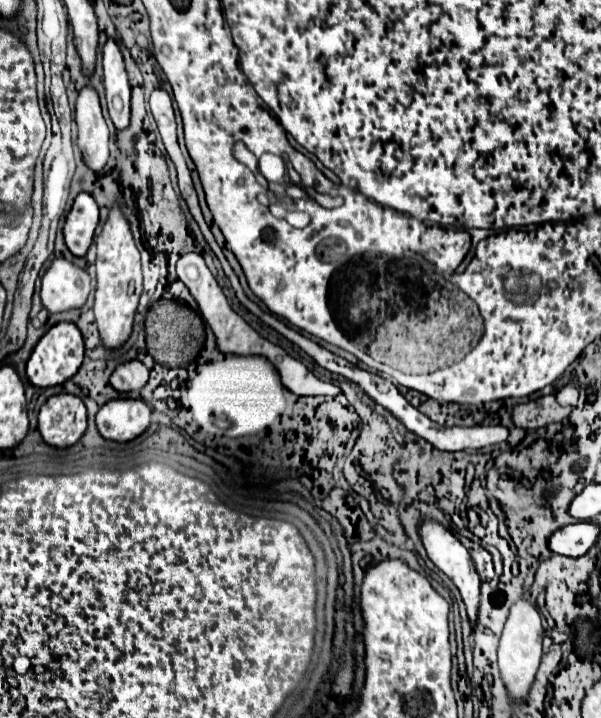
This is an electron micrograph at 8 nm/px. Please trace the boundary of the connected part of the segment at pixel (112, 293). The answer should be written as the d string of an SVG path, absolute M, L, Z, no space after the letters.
M118 202L112 204L108 220L96 239L97 256L95 260L96 276L96 302L94 302L94 316L100 330L102 344L106 348L118 348L122 342L128 340L132 332L134 312L142 294L142 264L140 252L134 244L134 236L126 216L122 214Z

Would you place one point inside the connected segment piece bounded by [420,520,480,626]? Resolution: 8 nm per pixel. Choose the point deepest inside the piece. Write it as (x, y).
(443, 548)

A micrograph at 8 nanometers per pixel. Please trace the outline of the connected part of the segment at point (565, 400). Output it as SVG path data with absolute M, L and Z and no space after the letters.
M565 385L556 392L555 396L561 406L571 406L579 397L579 390L573 385Z

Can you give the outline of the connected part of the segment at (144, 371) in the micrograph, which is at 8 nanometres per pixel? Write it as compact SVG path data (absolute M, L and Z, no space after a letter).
M128 360L120 366L110 376L110 384L118 392L130 392L130 390L140 390L148 382L148 368L140 360Z

